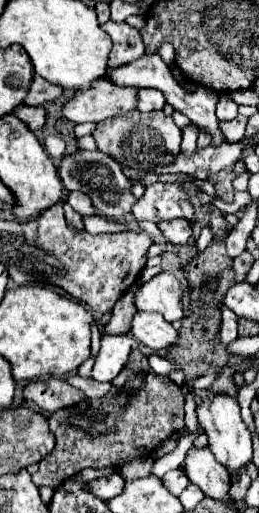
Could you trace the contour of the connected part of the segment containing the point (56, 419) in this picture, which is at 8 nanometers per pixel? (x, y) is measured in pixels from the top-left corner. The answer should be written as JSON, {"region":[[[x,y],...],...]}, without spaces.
{"region":[[[134,351],[130,355],[130,363],[122,373],[112,381],[112,391],[102,399],[88,399],[86,403],[60,409],[48,417],[50,431],[56,435],[56,447],[54,451],[40,461],[40,469],[32,475],[32,481],[42,487],[48,485],[52,489],[58,487],[66,477],[86,469],[86,467],[122,467],[124,463],[148,457],[160,441],[164,441],[172,431],[182,429],[184,425],[184,391],[180,385],[176,385],[166,375],[156,375],[150,365],[148,357],[140,351]]]}

